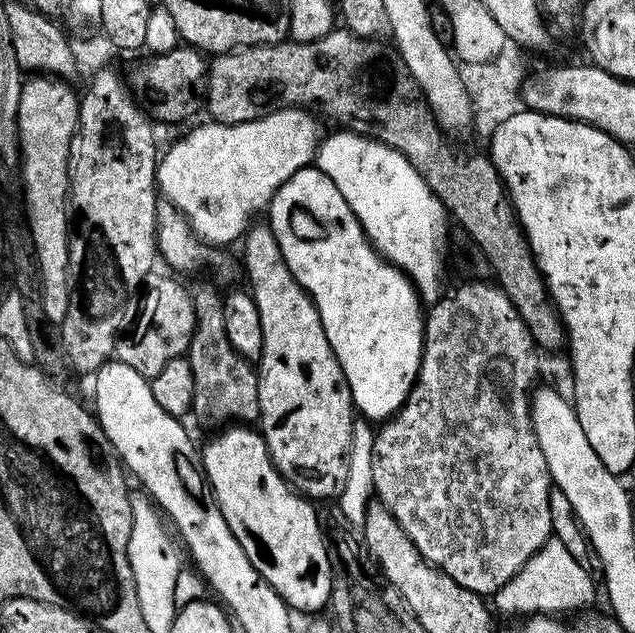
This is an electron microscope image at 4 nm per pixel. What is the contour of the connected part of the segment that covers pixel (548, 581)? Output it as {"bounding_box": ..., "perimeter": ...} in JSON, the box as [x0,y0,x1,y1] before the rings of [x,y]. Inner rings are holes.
{"bounding_box":[491,537,594,616],"perimeter":[[[550,537],[529,557],[527,564],[492,595],[491,602],[505,614],[525,614],[523,616],[562,616],[568,610],[577,610],[593,598],[594,575],[583,572],[578,562],[559,544],[559,540]]]}

